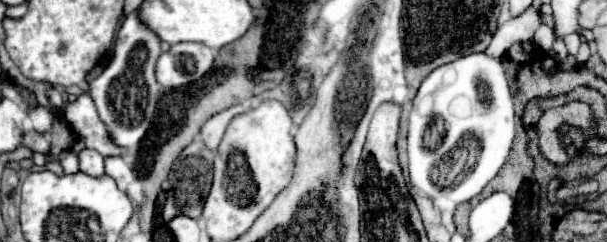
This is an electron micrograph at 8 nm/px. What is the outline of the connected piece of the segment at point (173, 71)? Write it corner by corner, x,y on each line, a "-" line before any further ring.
176,43
158,59
156,79
164,87
188,85
210,71
214,57
216,51
204,43

